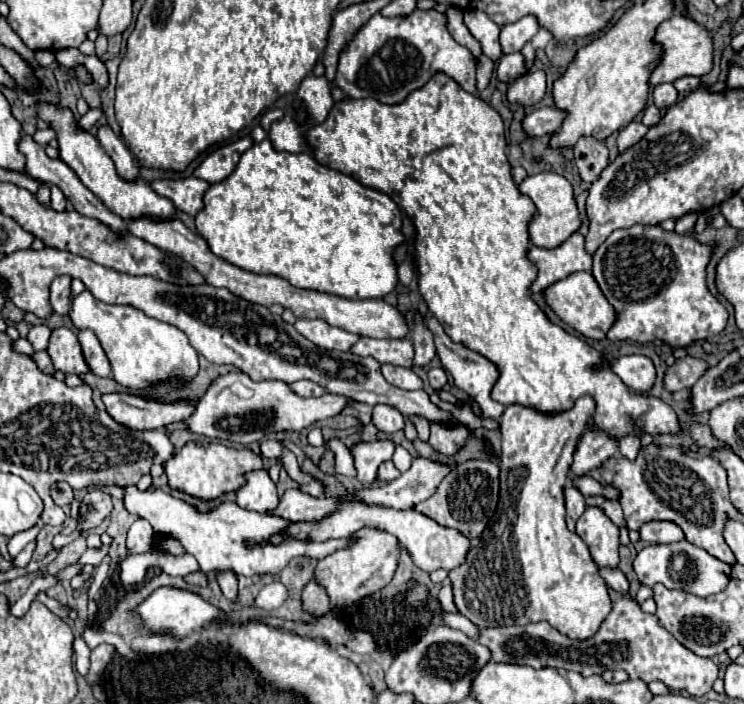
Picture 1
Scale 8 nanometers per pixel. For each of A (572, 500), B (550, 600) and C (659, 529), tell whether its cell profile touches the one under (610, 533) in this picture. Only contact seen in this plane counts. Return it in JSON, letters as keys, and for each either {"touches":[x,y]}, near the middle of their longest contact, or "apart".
{"A":{"touches":[579,517]},"B":{"touches":[587,548]},"C":"apart"}

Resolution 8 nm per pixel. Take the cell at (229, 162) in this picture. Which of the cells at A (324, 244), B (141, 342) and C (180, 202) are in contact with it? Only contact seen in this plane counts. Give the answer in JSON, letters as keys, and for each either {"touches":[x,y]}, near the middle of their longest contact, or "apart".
{"A":{"touches":[235,166]},"B":"apart","C":{"touches":[202,179]}}

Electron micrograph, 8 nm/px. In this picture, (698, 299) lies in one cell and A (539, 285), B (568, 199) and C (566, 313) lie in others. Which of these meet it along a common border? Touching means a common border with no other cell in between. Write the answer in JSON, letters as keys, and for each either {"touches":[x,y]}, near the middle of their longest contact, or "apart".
{"A":{"touches":[592,262]},"B":"apart","C":{"touches":[607,301]}}

